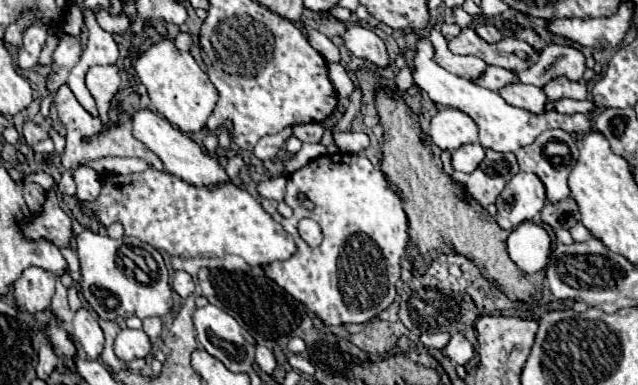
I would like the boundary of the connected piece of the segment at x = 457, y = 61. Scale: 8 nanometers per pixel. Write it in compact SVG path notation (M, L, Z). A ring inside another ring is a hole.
M431 29L427 37L431 39L431 43L433 43L433 47L435 47L435 61L437 61L441 67L449 69L451 73L455 73L455 75L459 75L459 77L471 79L471 81L477 81L479 77L483 77L483 73L485 73L485 69L487 69L487 63L485 63L483 59L473 57L473 55L463 57L463 55L451 53L451 51L447 49L445 37L443 37L439 31L435 31L435 29Z

